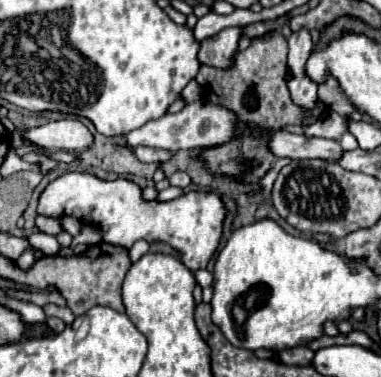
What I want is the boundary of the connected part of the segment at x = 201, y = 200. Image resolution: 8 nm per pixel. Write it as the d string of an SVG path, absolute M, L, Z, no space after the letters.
M68 172L46 186L46 190L40 196L38 214L72 216L82 224L100 226L102 238L108 244L122 248L130 248L136 240L166 242L180 254L184 266L194 272L206 268L210 258L216 254L228 210L216 192L190 190L174 200L158 202L144 200L142 188L132 180L100 180L94 174Z

